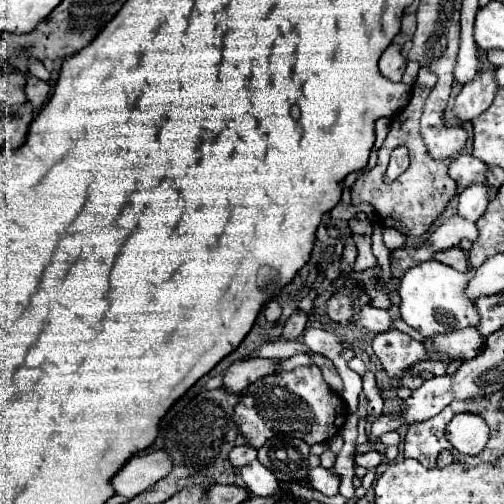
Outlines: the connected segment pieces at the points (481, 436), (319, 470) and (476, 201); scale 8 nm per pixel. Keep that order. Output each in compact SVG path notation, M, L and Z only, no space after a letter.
M461 413L454 416L445 429L445 437L451 441L451 445L469 455L477 455L489 437L487 423L473 413Z
M315 467L311 469L311 475L309 475L309 481L311 481L311 487L321 491L323 495L327 497L333 497L339 493L339 483L341 479L333 473L333 471L327 471L323 467Z
M489 183L467 185L459 195L459 213L469 221L477 221L485 213L485 209L491 201L491 195L493 195L493 191L491 191Z

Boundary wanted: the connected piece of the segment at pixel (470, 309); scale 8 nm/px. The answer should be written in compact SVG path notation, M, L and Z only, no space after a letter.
M435 259L423 261L411 269L407 269L405 275L399 277L399 295L401 305L399 313L401 319L419 331L423 337L431 337L437 333L449 333L465 327L473 327L479 323L479 315L475 311L475 303L465 297L465 285L473 277L473 269L469 273L459 273L451 269L449 265L443 265Z

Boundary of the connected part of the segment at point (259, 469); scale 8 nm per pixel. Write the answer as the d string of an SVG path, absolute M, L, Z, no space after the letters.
M253 461L245 467L241 467L239 477L243 479L245 487L257 497L271 497L271 495L279 493L279 481L259 461Z

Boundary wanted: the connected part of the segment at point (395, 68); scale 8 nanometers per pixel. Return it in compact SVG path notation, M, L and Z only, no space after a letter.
M389 45L385 49L385 53L379 59L379 71L389 81L401 81L401 75L405 71L405 61L401 57L401 47L399 45Z

